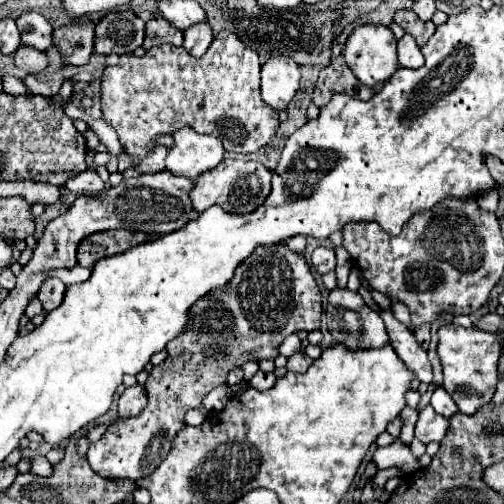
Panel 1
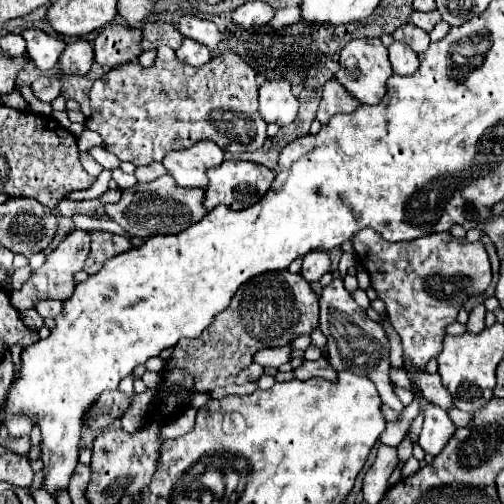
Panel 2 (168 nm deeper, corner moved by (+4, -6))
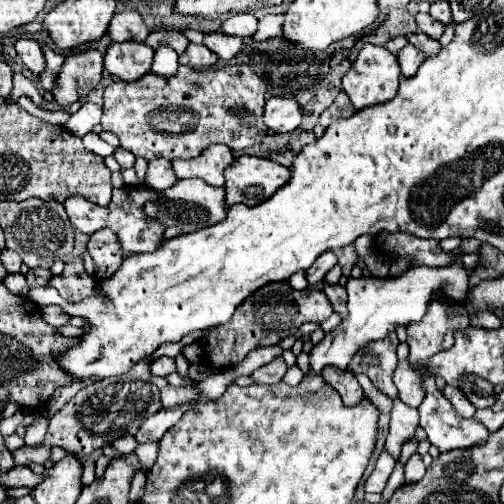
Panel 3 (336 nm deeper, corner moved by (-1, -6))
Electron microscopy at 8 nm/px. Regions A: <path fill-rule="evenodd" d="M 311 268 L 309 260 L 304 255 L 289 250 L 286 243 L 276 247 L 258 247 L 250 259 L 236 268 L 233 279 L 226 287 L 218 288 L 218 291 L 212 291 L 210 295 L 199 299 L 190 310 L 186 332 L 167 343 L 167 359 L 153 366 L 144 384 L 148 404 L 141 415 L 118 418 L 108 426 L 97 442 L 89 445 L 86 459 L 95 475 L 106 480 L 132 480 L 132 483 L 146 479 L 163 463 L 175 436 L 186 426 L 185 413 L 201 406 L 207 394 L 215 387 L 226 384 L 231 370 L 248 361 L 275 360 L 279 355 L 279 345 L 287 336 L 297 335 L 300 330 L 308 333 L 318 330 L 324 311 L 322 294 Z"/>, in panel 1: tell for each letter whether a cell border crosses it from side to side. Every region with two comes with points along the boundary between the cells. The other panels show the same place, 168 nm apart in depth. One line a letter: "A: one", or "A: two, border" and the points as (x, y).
A: one

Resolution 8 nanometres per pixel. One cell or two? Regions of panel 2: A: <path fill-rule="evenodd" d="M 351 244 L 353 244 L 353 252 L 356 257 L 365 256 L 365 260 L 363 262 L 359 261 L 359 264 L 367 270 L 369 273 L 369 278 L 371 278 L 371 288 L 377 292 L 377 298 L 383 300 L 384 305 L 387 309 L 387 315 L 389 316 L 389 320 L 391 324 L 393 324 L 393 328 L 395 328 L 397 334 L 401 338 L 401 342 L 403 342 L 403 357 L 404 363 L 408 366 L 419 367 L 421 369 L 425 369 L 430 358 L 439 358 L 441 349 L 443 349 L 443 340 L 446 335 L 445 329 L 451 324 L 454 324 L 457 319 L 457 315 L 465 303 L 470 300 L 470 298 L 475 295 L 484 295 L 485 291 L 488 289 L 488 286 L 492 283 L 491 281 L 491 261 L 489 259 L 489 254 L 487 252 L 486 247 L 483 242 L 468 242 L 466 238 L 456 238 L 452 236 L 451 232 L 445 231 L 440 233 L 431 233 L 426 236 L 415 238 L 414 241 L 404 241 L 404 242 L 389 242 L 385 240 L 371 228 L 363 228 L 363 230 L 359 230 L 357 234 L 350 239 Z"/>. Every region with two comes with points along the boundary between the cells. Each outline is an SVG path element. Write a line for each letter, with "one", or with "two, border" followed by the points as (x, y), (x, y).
A: one

